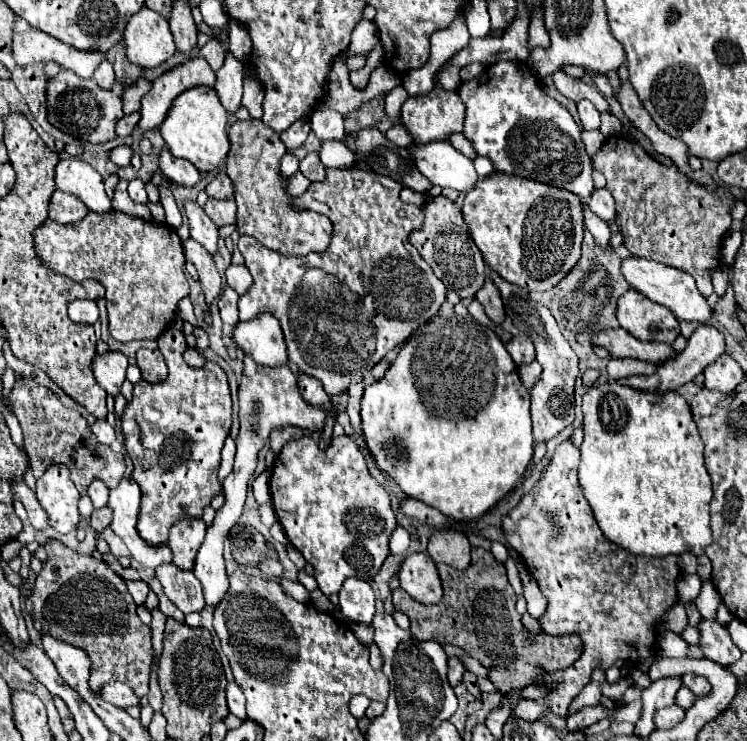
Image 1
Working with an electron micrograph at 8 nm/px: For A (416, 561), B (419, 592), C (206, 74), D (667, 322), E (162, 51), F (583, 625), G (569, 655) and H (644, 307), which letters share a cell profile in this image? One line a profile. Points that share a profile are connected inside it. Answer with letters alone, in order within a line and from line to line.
A B
C
D H
E
F
G

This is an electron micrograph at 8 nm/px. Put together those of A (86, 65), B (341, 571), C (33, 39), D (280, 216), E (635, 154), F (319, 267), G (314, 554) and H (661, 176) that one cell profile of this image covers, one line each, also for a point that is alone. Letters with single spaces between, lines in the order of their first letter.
A C
B G
D
E H
F

